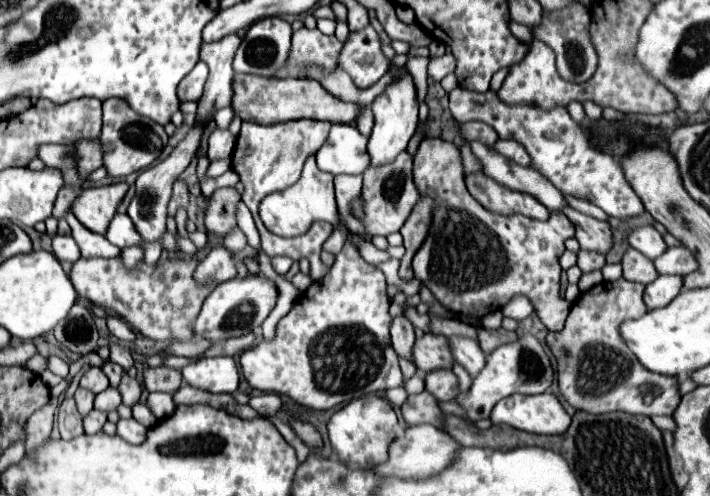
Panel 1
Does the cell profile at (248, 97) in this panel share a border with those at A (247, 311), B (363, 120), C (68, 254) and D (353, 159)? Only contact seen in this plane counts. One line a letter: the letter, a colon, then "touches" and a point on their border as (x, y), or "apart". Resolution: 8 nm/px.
A: apart
B: touches (357, 114)
C: apart
D: touches (342, 123)

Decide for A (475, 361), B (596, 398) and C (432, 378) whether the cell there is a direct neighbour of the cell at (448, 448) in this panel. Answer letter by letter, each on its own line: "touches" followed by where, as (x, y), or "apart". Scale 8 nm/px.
A: apart
B: apart
C: apart

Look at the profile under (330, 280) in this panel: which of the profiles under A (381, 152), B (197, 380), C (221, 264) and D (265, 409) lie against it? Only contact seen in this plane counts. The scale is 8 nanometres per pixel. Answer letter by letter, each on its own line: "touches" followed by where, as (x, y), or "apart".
A: apart
B: touches (239, 369)
C: apart
D: touches (272, 392)

